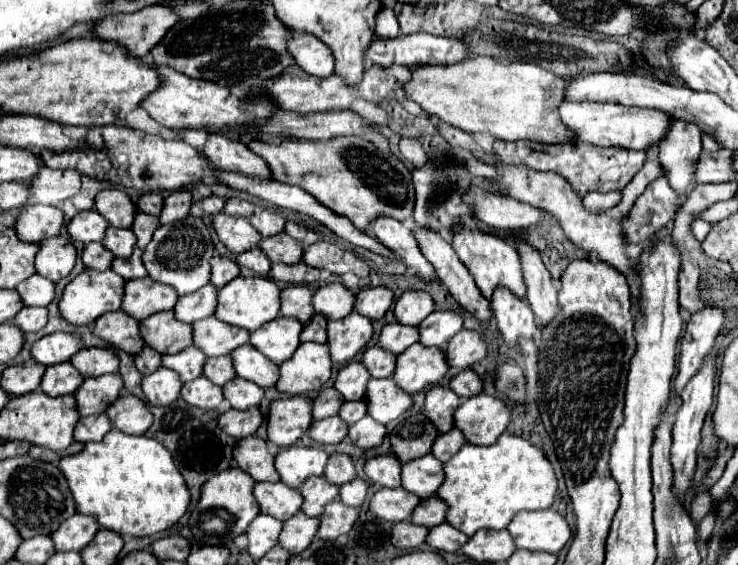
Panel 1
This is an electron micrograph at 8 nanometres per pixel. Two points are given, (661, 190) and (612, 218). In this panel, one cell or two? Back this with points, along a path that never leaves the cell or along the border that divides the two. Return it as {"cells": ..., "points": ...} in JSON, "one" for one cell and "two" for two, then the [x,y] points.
{"cells":"two","points":[[629,244],[623,233],[623,219],[630,215],[635,199],[638,199],[638,196],[643,194],[646,186],[649,186],[658,178],[665,177]]}

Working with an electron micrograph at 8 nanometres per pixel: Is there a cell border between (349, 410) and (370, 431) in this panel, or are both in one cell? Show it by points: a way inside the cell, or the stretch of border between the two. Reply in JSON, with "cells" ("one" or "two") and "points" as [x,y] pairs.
{"cells":"two","points":[[349,426],[353,426],[356,422],[358,422],[358,420],[361,420],[362,418],[364,418],[364,416],[367,415]]}

